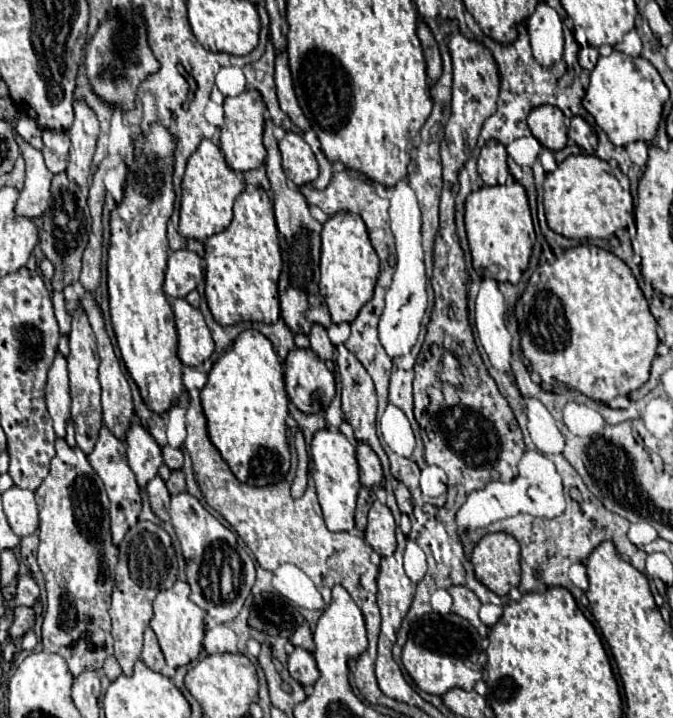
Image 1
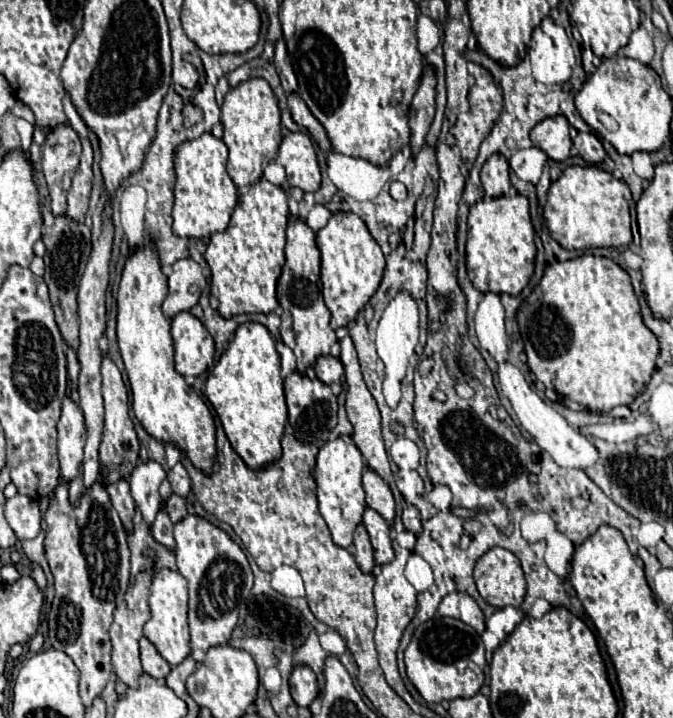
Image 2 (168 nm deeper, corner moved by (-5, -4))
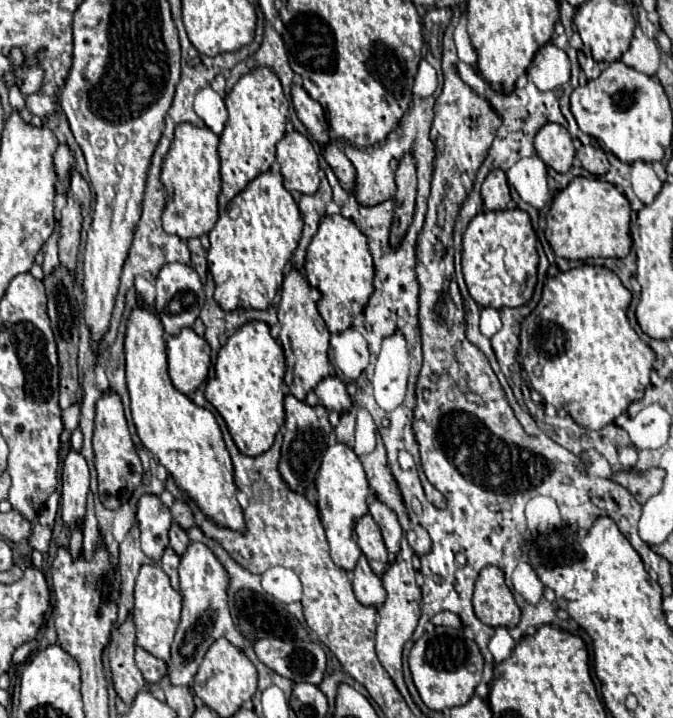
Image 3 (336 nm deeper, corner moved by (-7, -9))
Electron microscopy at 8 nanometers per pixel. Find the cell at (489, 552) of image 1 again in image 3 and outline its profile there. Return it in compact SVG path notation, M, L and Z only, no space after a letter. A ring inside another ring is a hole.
M484 567L480 571L472 603L476 617L486 625L514 627L520 621L520 607L500 567Z

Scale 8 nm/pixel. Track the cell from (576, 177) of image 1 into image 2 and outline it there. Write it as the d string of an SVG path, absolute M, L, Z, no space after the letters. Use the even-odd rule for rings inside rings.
M570 166L552 182L544 206L550 236L566 250L620 248L632 242L630 232L630 188L598 166Z

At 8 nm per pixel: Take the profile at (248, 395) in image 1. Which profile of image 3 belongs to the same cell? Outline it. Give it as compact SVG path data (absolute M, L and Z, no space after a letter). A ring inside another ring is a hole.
M250 321L228 337L220 349L214 379L206 385L206 399L216 407L228 425L228 431L240 449L248 457L262 455L274 443L276 433L284 425L284 351L282 345L270 335L270 327L264 321Z

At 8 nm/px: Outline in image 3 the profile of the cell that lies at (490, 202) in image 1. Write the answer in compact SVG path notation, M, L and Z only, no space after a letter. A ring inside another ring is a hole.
M506 209L506 211L484 211L478 213L462 241L462 271L468 285L468 291L472 299L478 305L492 305L496 309L500 307L520 307L532 299L534 285L536 285L536 273L538 273L538 251L536 251L536 233L530 225L530 217L522 209ZM496 247L506 249L506 269L512 277L510 285L504 285L498 275L486 275L490 269L484 255L488 251L494 251Z

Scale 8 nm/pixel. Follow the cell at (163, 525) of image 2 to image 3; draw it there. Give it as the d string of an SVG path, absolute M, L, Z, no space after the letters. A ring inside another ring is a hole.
M168 545L166 551L164 551L164 555L162 555L162 559L160 559L160 567L162 567L162 569L166 571L166 575L170 577L174 589L180 587L180 583L178 583L178 561L180 561L180 557L178 557L176 551Z

